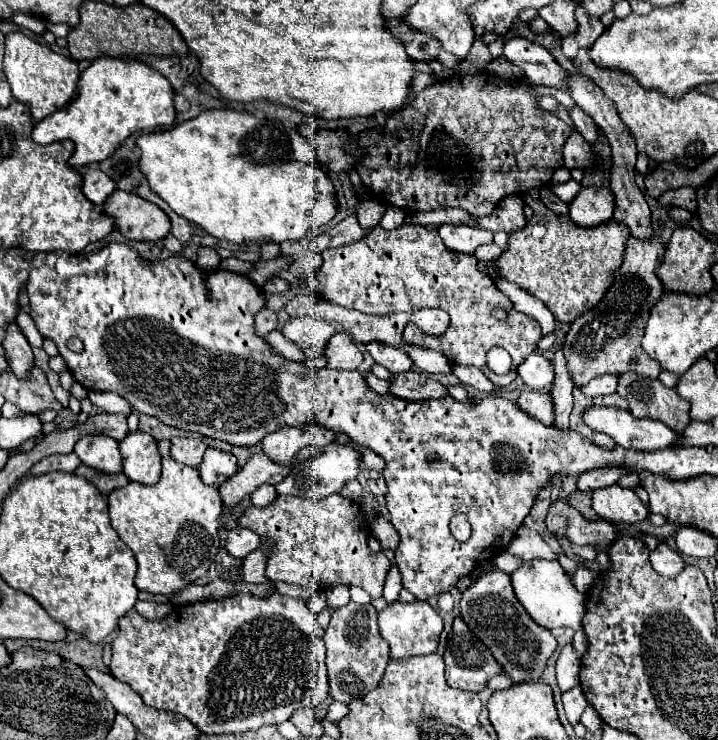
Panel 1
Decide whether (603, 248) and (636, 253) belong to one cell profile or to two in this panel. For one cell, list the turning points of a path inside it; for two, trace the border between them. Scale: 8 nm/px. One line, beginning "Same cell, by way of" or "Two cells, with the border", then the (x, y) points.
Two cells, with the border (600, 303), (602, 303), (603, 298), (607, 295), (609, 288), (616, 284), (619, 270), (624, 262), (627, 242), (632, 237)

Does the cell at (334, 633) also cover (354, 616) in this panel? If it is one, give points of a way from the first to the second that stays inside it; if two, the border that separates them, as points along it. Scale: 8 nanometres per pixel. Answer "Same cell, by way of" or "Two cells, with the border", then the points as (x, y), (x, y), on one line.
Same cell, by way of (339, 620)

